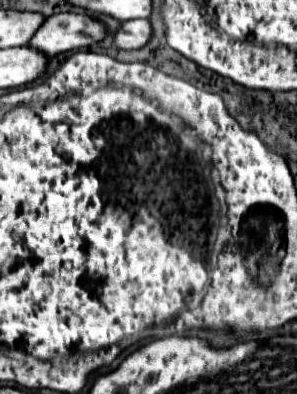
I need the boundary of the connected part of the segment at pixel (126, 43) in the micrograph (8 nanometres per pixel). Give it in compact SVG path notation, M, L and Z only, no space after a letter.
M127 20L113 34L113 40L115 40L117 48L121 48L121 50L141 48L141 46L147 44L149 38L151 38L149 20Z

